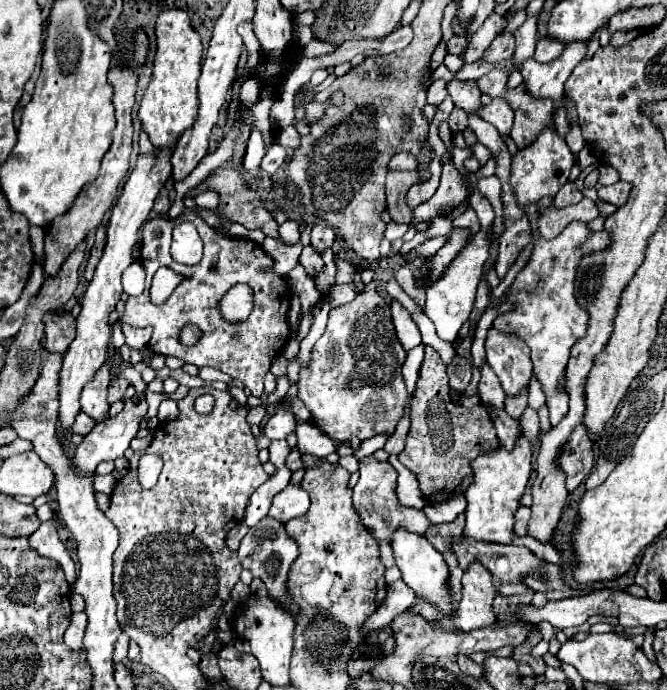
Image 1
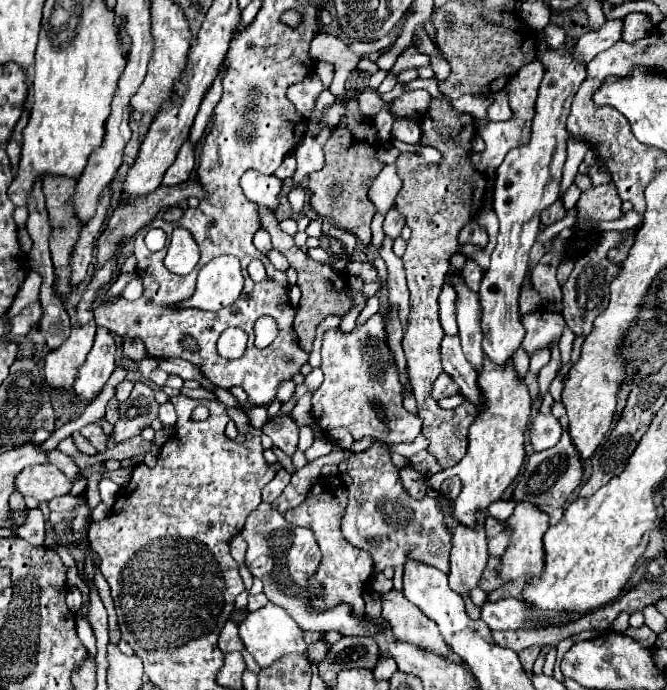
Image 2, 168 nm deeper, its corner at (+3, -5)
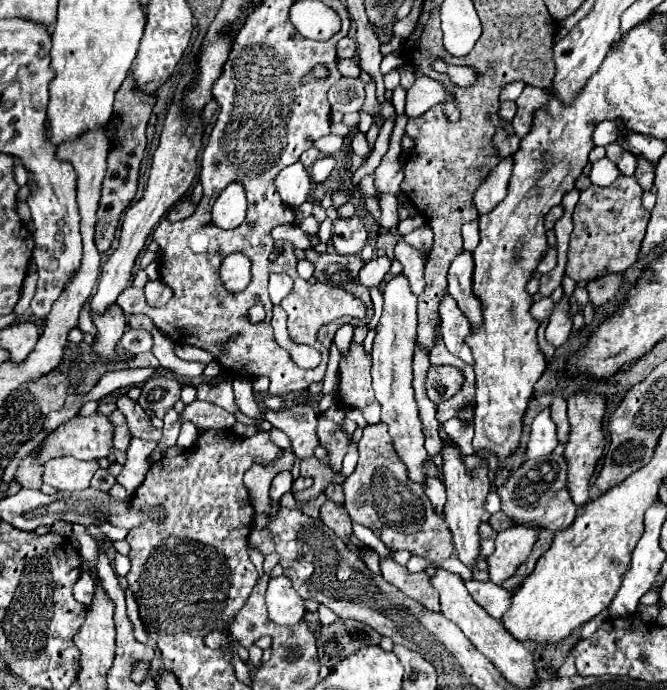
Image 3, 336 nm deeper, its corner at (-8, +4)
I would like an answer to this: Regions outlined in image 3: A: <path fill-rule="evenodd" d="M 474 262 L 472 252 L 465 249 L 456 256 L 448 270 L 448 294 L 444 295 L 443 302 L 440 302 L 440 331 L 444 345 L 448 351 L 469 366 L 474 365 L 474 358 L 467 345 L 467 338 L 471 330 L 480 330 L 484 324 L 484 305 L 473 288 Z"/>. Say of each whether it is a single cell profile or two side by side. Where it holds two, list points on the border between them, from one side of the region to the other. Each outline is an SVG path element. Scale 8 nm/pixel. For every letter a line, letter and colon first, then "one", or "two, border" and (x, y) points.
A: two, border (448, 294), (466, 317), (471, 329)

